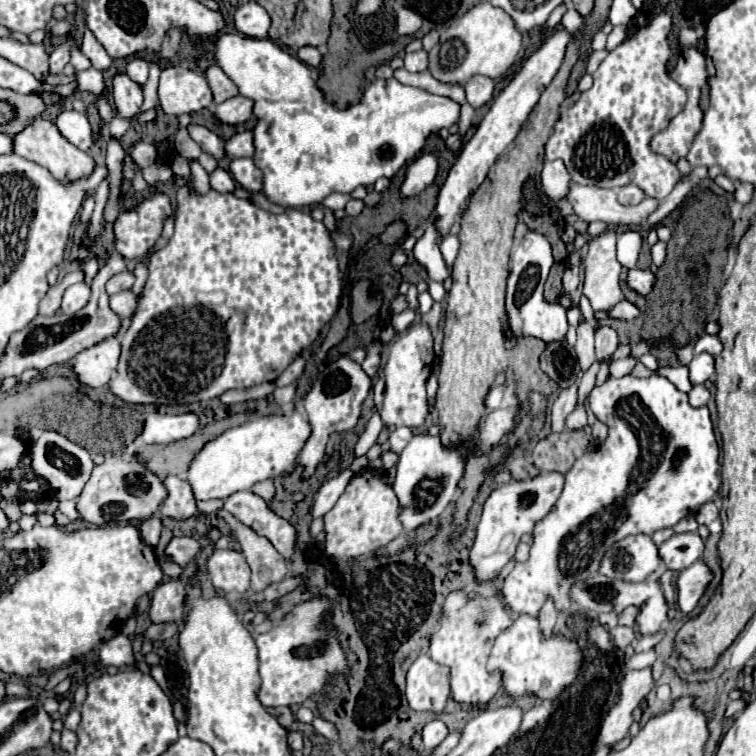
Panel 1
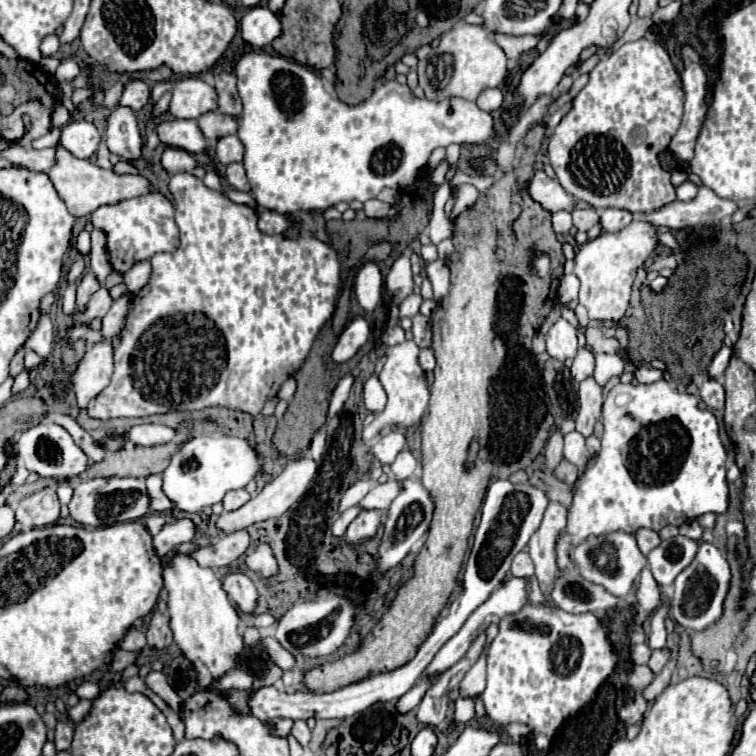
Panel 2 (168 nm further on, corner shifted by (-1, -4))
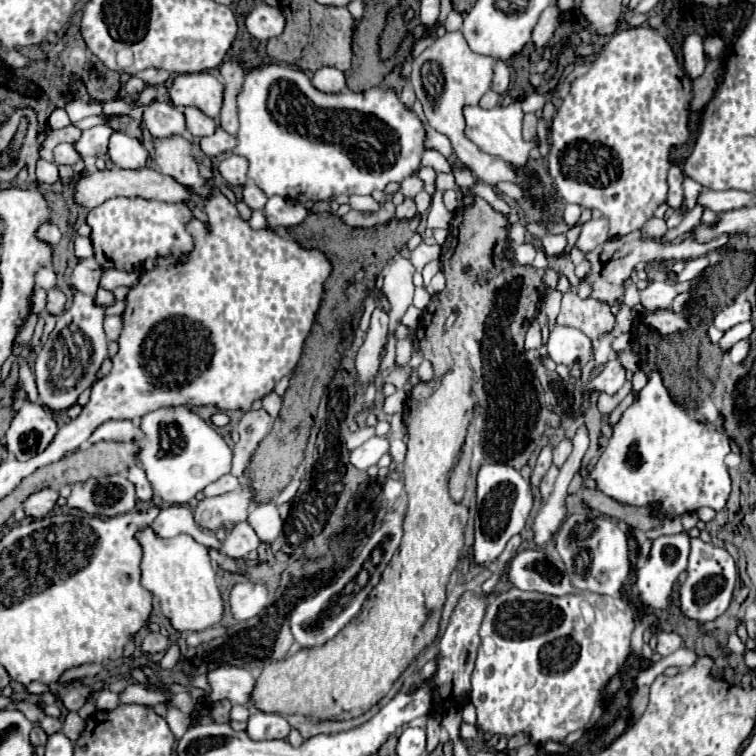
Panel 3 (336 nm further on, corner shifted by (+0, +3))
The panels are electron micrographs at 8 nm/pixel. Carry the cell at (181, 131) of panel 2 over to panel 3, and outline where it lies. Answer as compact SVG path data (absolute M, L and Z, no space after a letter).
M153 101L143 109L143 123L153 137L169 137L185 133L183 109L165 101Z

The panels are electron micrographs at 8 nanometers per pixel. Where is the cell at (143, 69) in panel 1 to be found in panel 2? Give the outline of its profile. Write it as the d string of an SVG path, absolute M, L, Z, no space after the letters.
M132 80L124 86L120 104L122 106L130 106L134 110L142 110L150 100L150 88L144 80Z

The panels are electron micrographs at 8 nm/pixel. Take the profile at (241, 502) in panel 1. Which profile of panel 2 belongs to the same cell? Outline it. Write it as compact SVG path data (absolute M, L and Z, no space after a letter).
M234 490L234 492L228 492L228 494L226 494L226 498L222 500L222 504L224 504L224 510L226 510L226 512L232 512L232 510L244 506L250 498L252 498L252 496L250 496L246 490Z

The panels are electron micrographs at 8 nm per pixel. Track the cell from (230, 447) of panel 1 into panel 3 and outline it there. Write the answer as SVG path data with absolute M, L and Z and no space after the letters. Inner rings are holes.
M189 407L155 409L141 417L139 427L145 437L137 453L137 465L145 471L155 495L165 503L185 505L201 493L205 485L217 481L225 473L231 473L231 447ZM167 425L175 425L175 429L179 429L179 441L175 441L175 445L163 445L163 429L167 429Z

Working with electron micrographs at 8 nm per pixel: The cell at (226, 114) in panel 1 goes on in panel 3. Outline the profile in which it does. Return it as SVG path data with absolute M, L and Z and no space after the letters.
M185 107L183 109L183 115L185 115L185 125L187 125L187 131L195 137L205 137L205 135L211 135L215 133L215 121L211 117L207 117L205 113L201 113L199 109L195 107Z

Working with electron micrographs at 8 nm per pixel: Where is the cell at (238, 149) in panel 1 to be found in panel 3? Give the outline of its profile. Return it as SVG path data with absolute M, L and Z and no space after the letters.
M217 127L213 135L203 137L203 139L199 141L199 147L201 147L201 151L203 151L205 155L215 157L215 155L219 155L219 153L223 153L223 151L231 151L231 149L235 147L235 143L237 143L237 139L235 139L233 135L229 135L229 133L223 131L221 127Z

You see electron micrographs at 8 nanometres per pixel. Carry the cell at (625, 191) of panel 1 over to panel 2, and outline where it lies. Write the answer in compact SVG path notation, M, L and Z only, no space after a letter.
M606 208L602 210L602 216L600 216L602 232L618 232L624 226L628 226L632 220L634 220L632 212L624 212L620 208Z

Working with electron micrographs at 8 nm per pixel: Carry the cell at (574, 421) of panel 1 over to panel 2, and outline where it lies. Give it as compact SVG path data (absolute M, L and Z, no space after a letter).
M572 430L570 434L564 436L564 458L570 460L572 464L576 464L580 470L586 466L590 454L586 450L584 436L580 436L580 432Z

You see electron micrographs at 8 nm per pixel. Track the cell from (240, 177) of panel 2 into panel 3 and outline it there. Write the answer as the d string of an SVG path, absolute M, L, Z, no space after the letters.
M231 155L223 163L219 163L217 169L219 169L221 177L233 187L245 185L245 181L247 181L247 161L239 155Z

